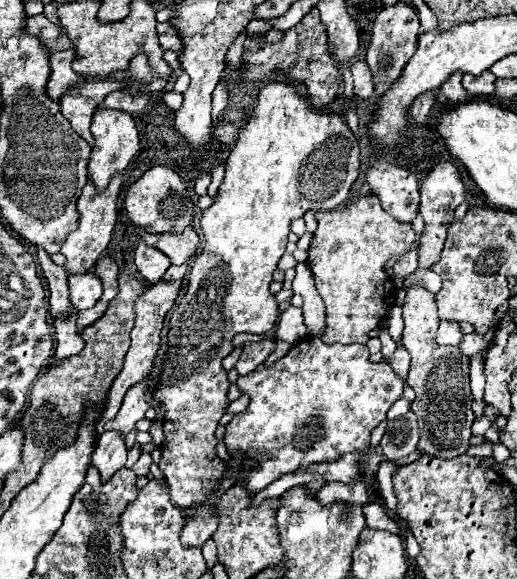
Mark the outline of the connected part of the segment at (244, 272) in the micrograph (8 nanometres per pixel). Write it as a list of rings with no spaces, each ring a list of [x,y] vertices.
[[[273,80],[273,82],[267,82],[261,92],[257,94],[255,98],[255,106],[253,106],[253,112],[251,112],[251,118],[247,120],[247,124],[239,130],[239,136],[237,136],[237,144],[235,148],[231,150],[227,162],[225,162],[225,180],[217,192],[217,196],[213,198],[213,204],[203,210],[203,216],[201,216],[201,230],[203,230],[203,236],[205,236],[205,244],[203,244],[203,250],[201,250],[201,256],[197,256],[193,268],[191,268],[191,274],[189,274],[189,284],[187,284],[187,292],[183,294],[183,298],[179,298],[179,302],[173,306],[171,310],[171,316],[169,316],[169,350],[165,354],[165,360],[163,360],[163,370],[161,370],[161,384],[157,388],[157,392],[153,394],[155,402],[165,406],[165,420],[163,420],[163,432],[165,432],[165,440],[161,444],[161,452],[163,452],[163,458],[159,462],[159,468],[167,480],[167,486],[169,486],[169,496],[173,498],[171,502],[179,508],[189,508],[197,502],[203,500],[205,492],[217,482],[217,478],[221,478],[221,472],[225,470],[225,462],[217,458],[215,454],[215,444],[217,444],[217,438],[215,438],[215,428],[219,424],[219,418],[225,414],[225,408],[229,404],[227,400],[227,390],[231,386],[231,382],[227,380],[227,372],[223,370],[221,366],[221,360],[233,350],[233,336],[239,334],[239,332],[251,332],[251,334],[265,334],[269,332],[275,322],[277,322],[277,302],[273,298],[273,294],[269,292],[269,284],[271,284],[271,276],[273,276],[273,270],[277,268],[277,262],[279,258],[285,254],[285,246],[287,246],[287,234],[291,230],[291,222],[295,218],[303,218],[305,212],[321,212],[321,210],[331,210],[335,206],[341,206],[349,200],[349,190],[353,186],[353,182],[357,180],[359,176],[359,140],[355,138],[355,134],[349,130],[345,118],[337,112],[329,112],[329,110],[317,110],[309,104],[309,100],[305,96],[301,96],[291,84],[287,82],[281,82],[281,80]]]

